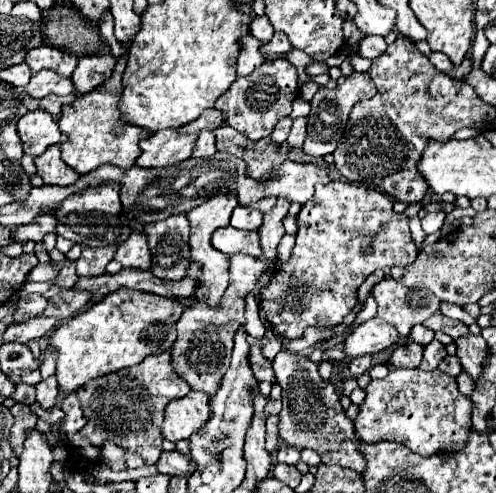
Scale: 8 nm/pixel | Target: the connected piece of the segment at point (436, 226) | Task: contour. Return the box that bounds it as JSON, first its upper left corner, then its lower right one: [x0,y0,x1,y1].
[422,210,446,234]

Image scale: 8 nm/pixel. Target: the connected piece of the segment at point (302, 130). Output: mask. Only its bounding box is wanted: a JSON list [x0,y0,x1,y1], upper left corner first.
[288,118,306,148]

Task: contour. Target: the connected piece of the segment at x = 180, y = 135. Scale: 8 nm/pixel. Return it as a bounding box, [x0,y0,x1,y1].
[136,130,196,168]

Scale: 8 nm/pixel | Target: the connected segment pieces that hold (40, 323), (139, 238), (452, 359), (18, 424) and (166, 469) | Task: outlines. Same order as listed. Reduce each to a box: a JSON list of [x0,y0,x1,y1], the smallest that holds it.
[[4,316,58,344],[116,232,150,270],[438,356,462,380],[10,404,36,456],[156,452,196,476]]

